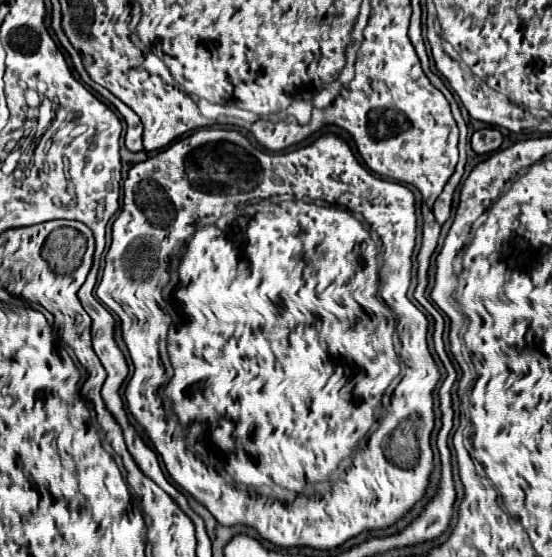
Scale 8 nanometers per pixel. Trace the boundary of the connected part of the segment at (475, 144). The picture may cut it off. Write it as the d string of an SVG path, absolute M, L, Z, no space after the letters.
M482 128L482 130L472 134L470 144L472 144L472 150L476 154L490 154L490 152L496 152L500 148L502 134L496 128Z

